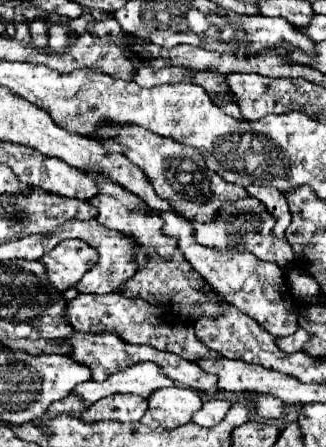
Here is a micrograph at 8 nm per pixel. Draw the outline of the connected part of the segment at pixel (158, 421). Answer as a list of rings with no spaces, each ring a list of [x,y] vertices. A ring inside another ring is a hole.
[[[161,388],[149,396],[149,408],[141,422],[149,428],[173,430],[191,422],[191,416],[201,408],[201,398],[197,390],[189,388]]]

